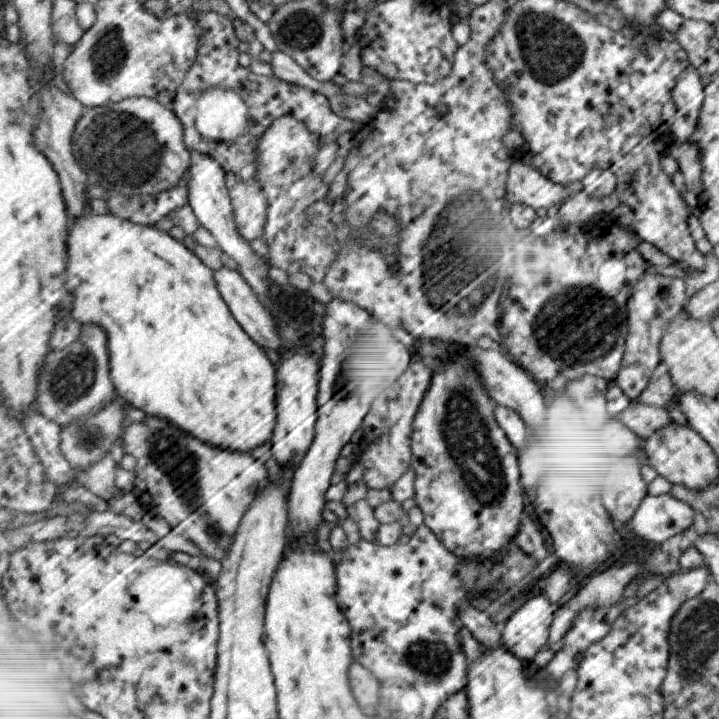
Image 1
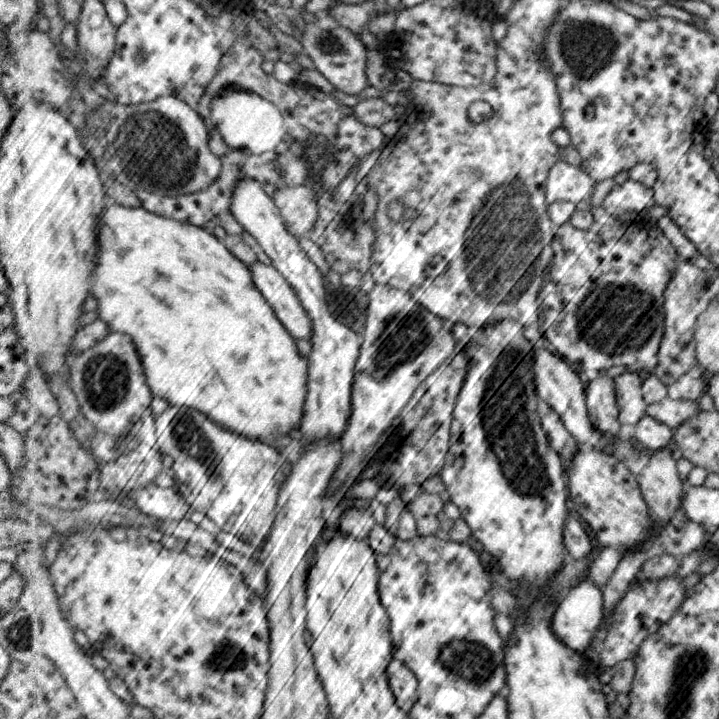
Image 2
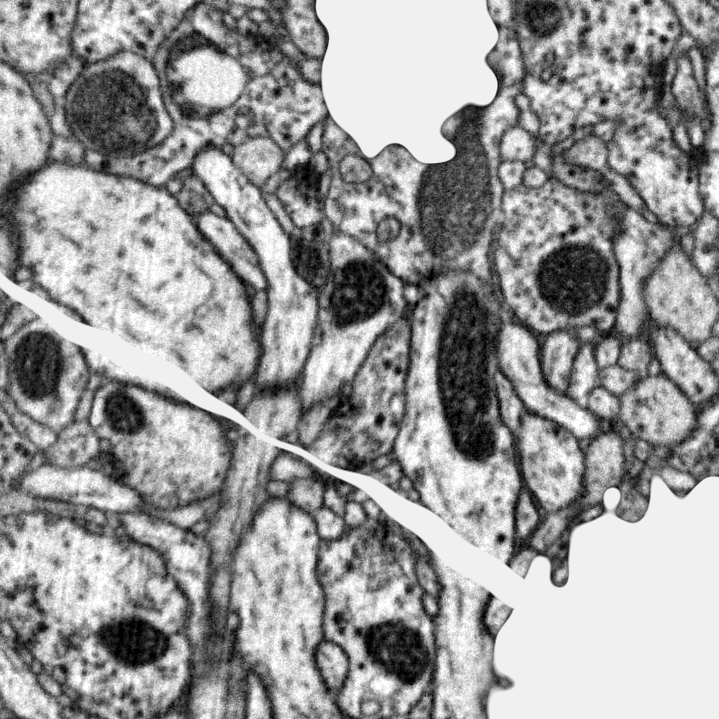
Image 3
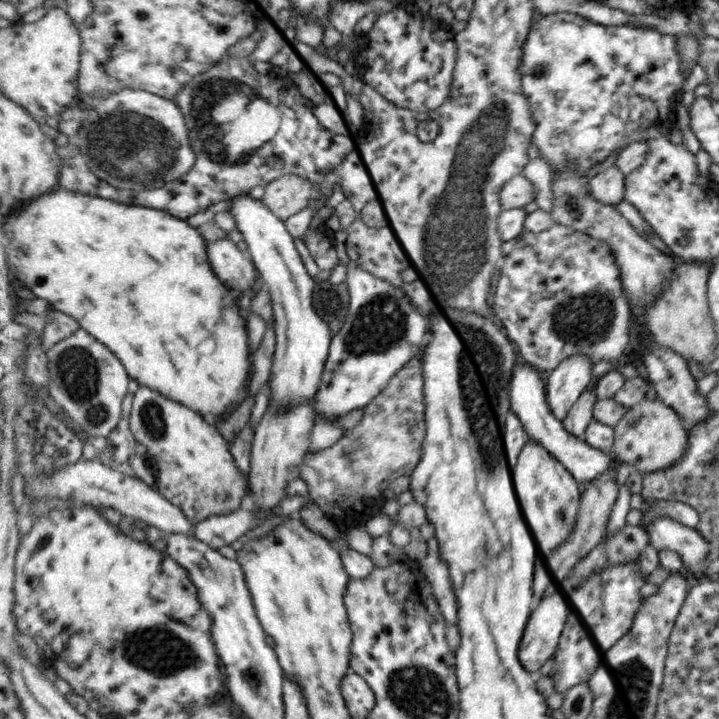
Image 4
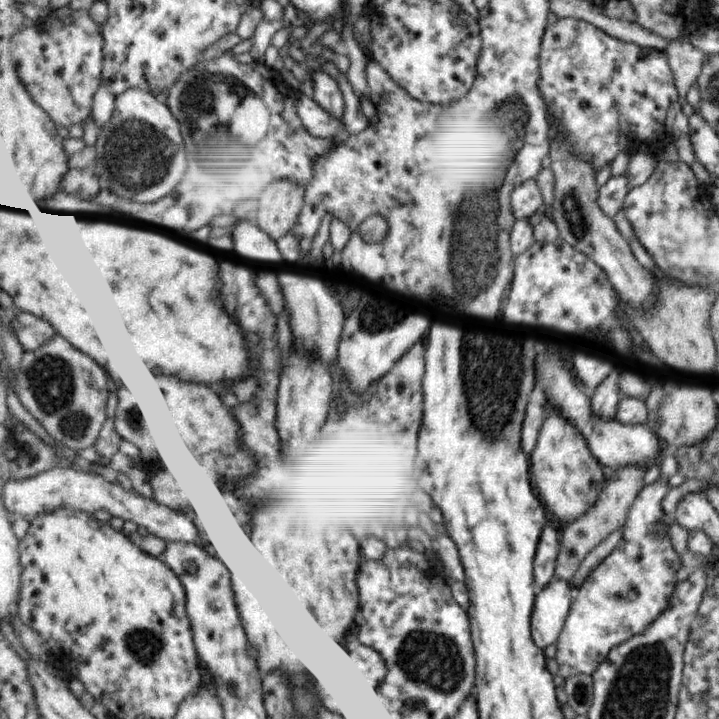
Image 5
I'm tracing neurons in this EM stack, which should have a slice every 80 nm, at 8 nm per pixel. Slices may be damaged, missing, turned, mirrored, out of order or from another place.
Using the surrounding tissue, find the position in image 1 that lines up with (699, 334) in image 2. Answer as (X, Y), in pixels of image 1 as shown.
(662, 341)

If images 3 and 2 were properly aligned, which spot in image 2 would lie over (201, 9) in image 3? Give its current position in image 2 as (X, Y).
(238, 54)

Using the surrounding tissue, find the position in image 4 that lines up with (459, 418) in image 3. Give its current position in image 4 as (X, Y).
(480, 447)

